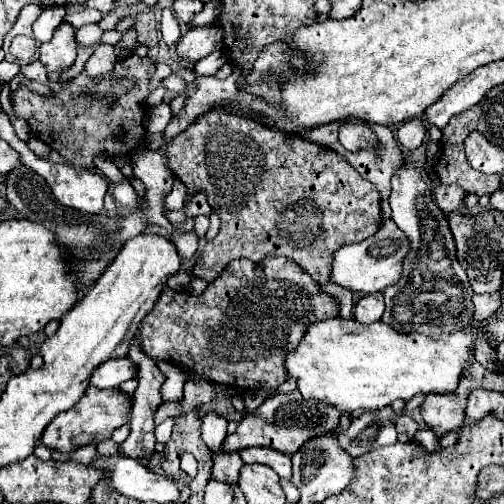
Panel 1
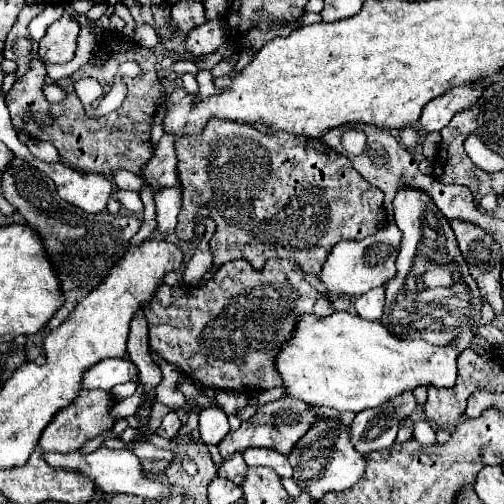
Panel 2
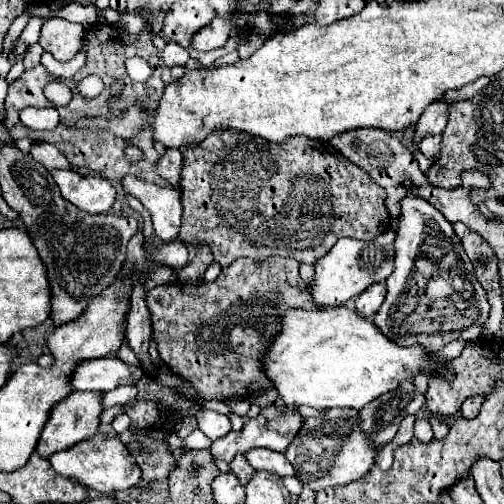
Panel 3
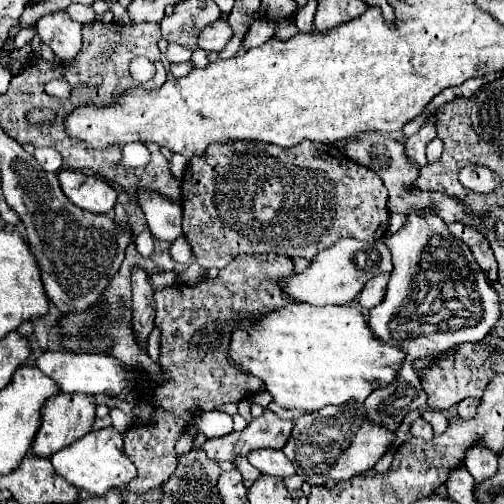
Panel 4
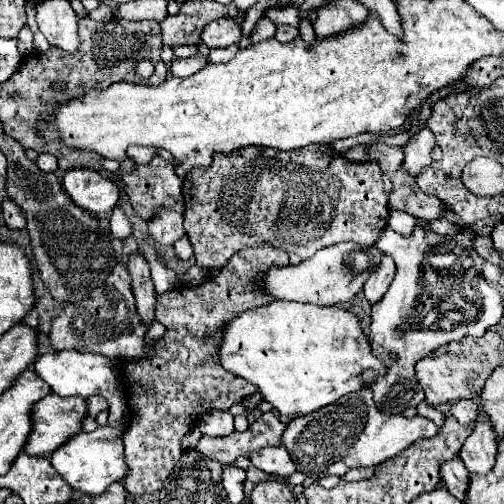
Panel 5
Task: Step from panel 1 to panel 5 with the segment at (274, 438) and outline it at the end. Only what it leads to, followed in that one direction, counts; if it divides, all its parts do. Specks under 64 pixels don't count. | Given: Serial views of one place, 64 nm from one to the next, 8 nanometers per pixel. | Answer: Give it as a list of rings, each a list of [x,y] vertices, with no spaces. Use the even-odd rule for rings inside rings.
[[[266,412],[254,420],[246,432],[232,432],[226,438],[202,436],[196,444],[196,450],[220,464],[232,464],[238,456],[250,456],[260,448],[278,446],[282,442],[282,432],[284,422],[280,422],[272,412]]]

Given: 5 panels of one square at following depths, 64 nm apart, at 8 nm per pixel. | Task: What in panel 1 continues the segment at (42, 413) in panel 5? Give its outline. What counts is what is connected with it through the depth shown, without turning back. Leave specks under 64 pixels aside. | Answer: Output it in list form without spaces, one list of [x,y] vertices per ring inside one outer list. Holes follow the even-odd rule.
[[[88,386],[84,396],[74,404],[74,408],[60,412],[44,430],[40,442],[48,448],[48,450],[56,450],[56,452],[64,452],[70,454],[76,448],[84,446],[84,444],[98,444],[100,440],[106,440],[112,436],[112,432],[126,424],[128,420],[128,412],[130,412],[130,398],[120,392],[120,390],[98,390]]]

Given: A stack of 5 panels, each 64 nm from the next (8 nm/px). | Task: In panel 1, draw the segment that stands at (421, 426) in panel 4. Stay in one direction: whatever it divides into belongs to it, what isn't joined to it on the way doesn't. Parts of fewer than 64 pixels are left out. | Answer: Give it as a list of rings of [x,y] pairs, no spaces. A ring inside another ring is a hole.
[[[418,428],[414,440],[416,440],[422,448],[426,448],[426,450],[436,450],[436,448],[438,448],[438,438],[436,438],[436,434],[434,434],[430,428]]]

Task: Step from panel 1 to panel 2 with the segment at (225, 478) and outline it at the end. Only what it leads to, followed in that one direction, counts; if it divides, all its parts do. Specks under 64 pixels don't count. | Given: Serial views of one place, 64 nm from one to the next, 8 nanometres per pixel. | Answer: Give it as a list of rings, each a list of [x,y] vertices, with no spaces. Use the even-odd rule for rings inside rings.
[[[236,452],[230,460],[224,460],[224,464],[222,464],[220,470],[218,470],[218,476],[230,478],[230,480],[234,480],[236,484],[242,484],[246,472],[248,472],[248,464],[244,462],[242,454]]]

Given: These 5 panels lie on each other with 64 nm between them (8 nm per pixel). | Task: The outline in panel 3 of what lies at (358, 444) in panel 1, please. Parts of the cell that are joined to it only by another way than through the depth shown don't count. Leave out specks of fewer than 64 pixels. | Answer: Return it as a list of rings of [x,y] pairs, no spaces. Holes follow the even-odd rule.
[[[404,380],[396,390],[378,396],[360,410],[362,428],[376,442],[386,444],[398,432],[400,422],[408,414],[416,414],[426,398],[412,380]]]

